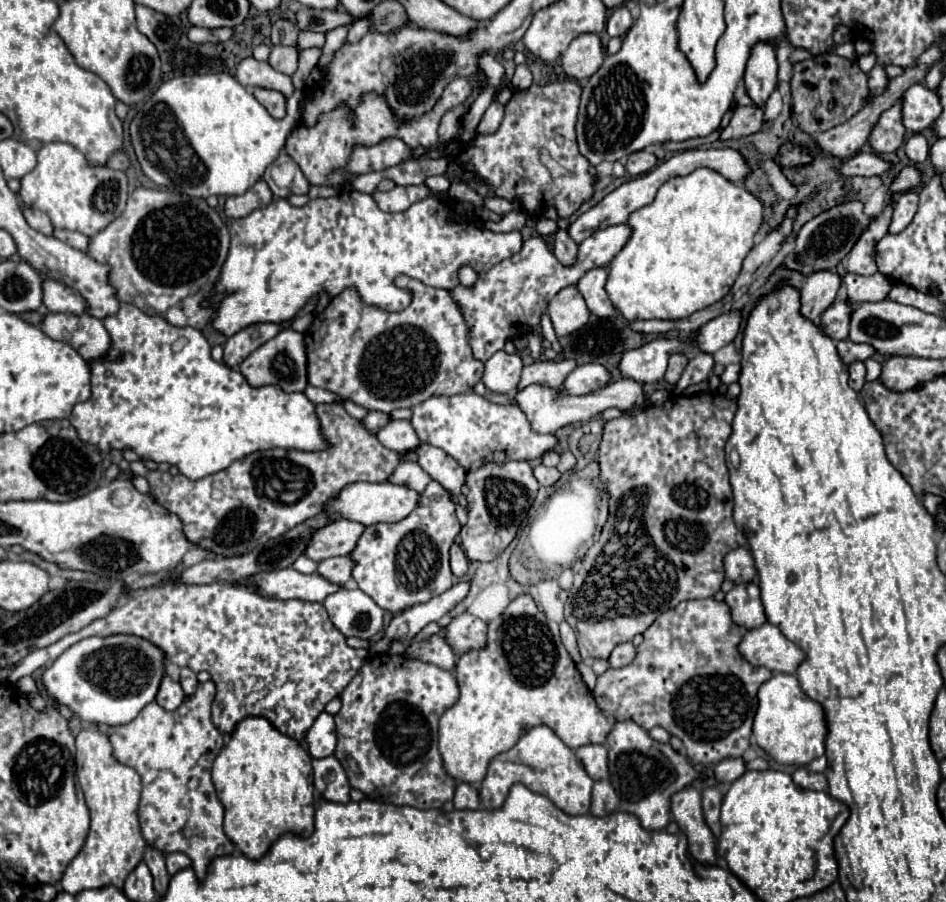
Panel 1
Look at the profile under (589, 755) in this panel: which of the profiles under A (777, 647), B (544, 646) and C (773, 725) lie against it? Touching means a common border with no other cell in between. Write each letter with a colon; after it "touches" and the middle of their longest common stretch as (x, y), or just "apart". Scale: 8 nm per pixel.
A: apart
B: touches (589, 744)
C: apart

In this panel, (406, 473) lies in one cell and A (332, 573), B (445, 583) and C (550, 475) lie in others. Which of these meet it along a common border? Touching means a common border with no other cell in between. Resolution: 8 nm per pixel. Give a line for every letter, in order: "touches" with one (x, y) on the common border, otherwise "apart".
A: apart
B: touches (426, 486)
C: apart

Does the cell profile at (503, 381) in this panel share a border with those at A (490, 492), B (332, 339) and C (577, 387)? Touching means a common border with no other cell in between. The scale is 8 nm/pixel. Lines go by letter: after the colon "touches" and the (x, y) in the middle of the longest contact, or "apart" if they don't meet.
A: apart
B: touches (483, 371)
C: apart

